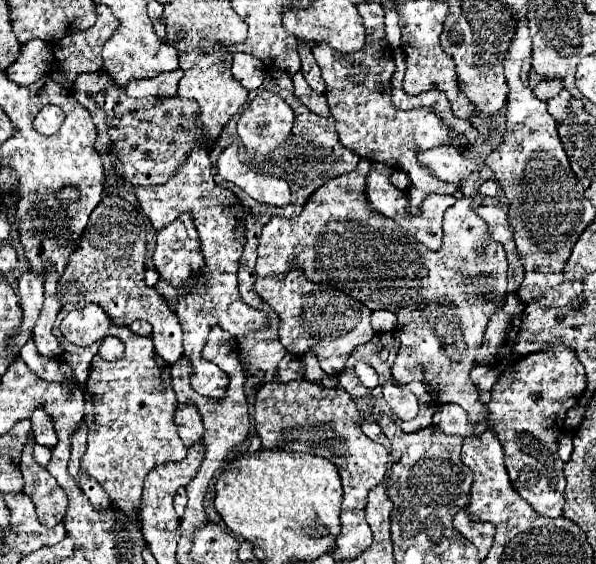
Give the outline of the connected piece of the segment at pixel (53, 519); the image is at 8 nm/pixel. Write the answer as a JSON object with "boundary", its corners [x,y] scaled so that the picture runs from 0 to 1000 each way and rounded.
{"boundary":[[[52,785],[39,800],[35,839],[42,849],[39,874],[45,874],[62,902],[62,917],[76,934],[92,934],[106,924],[106,910],[112,902],[112,878],[86,846],[86,839],[59,821],[52,803]]]}

